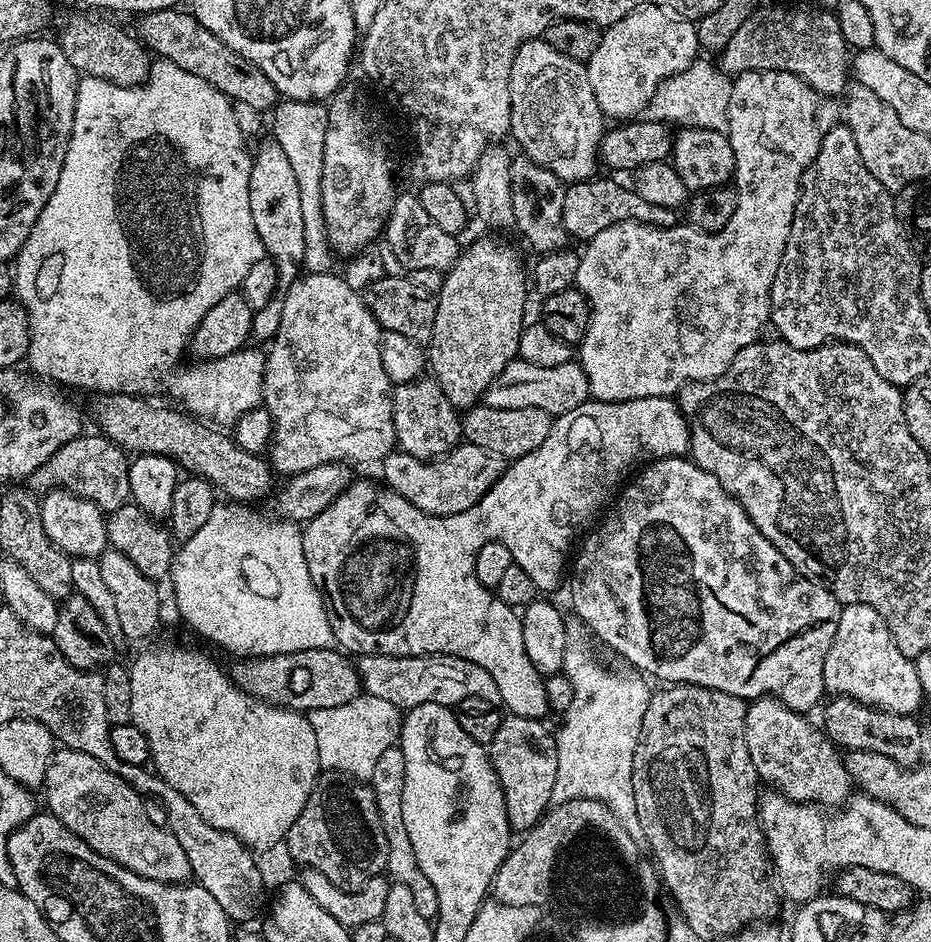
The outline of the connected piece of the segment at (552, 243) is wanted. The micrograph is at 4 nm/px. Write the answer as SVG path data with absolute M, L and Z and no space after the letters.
M517 155L510 166L510 202L514 210L514 228L524 235L524 240L536 254L567 249L570 244L568 232L562 222L562 202L565 181L559 180L546 166L538 166L529 156Z

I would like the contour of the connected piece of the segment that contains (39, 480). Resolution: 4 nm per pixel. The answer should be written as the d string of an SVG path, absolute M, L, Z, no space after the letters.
M81 434L66 442L46 464L32 472L26 480L27 487L37 494L53 490L74 492L87 500L93 500L105 514L114 514L122 505L129 503L129 453L105 435L95 435Z

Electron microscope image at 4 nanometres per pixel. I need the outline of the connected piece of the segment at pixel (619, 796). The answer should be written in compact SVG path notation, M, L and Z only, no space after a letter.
M569 619L566 627L568 641L562 676L568 679L572 687L572 697L568 700L568 709L564 712L560 729L554 732L558 768L554 778L552 804L567 806L571 800L597 800L611 810L624 828L639 829L634 806L632 767L636 743L642 730L642 718L646 718L649 681L635 671L615 672L600 664L599 658L592 653L593 641L581 621Z

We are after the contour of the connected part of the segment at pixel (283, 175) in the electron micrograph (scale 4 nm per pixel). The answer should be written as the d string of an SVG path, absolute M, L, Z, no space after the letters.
M272 140L267 142L258 154L255 153L252 161L250 212L258 236L262 239L265 255L277 268L279 287L286 290L301 275L306 256L305 201L284 150Z

